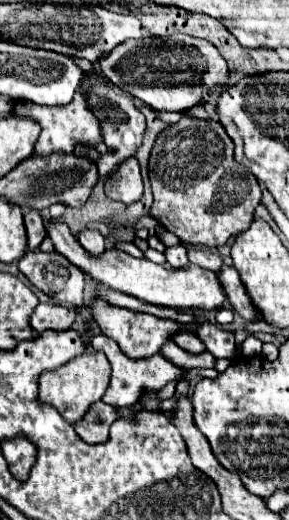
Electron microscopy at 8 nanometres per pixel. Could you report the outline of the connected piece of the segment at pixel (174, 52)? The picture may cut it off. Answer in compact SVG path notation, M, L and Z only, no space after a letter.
M172 33L158 39L130 39L118 45L106 59L100 61L104 77L144 101L154 111L184 113L196 103L204 101L212 91L222 91L228 81L228 67L212 43L190 37L186 33Z

